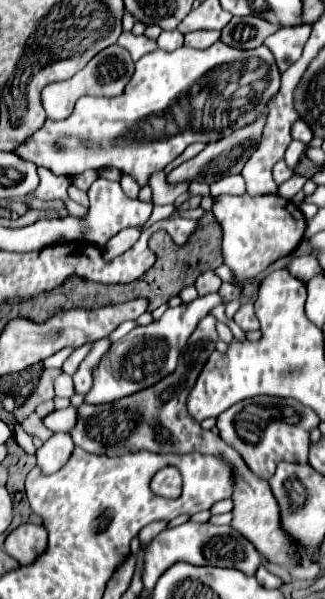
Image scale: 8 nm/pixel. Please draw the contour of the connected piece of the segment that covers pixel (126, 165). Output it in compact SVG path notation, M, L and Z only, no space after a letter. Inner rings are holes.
M218 41L202 51L180 47L168 53L156 49L136 63L136 71L122 95L112 99L78 99L68 119L46 121L40 131L16 149L16 155L48 167L54 175L78 175L86 169L116 167L132 175L140 185L146 185L150 173L164 169L188 145L218 141L234 129L252 123L278 91L278 85L272 83L274 79L278 79L278 71L272 57L268 61L264 47L244 51ZM250 67L258 67L258 73L264 77L250 77L256 71ZM204 91L212 95L206 107L208 117L212 117L210 123L202 123L204 107L196 103Z

